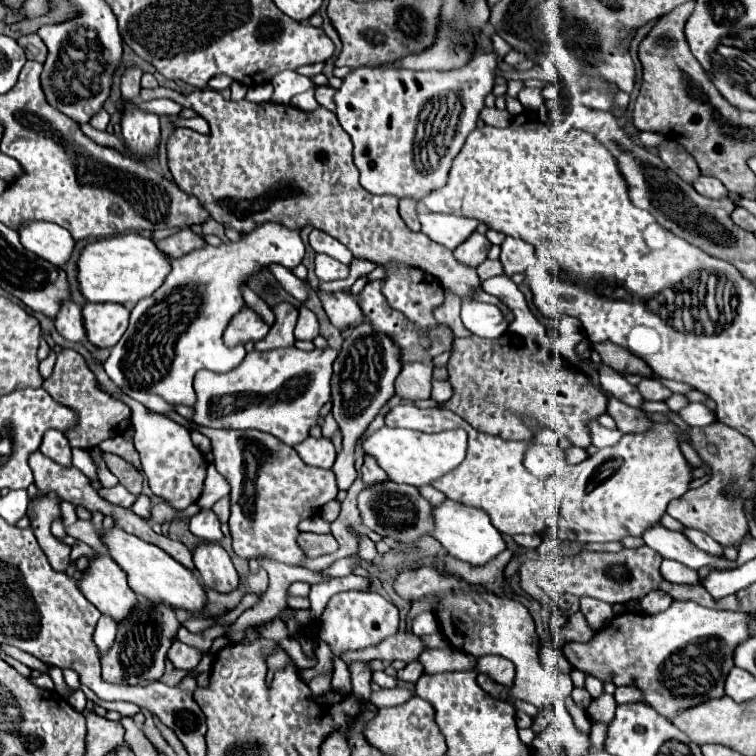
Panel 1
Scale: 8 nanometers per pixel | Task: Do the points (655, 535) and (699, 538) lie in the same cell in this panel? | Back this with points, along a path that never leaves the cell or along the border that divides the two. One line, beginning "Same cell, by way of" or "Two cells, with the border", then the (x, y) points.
Two cells, with the border (683, 532), (686, 535), (686, 538), (689, 538), (690, 542), (693, 542), (700, 550), (703, 550), (704, 552), (711, 554), (712, 556), (724, 555)

